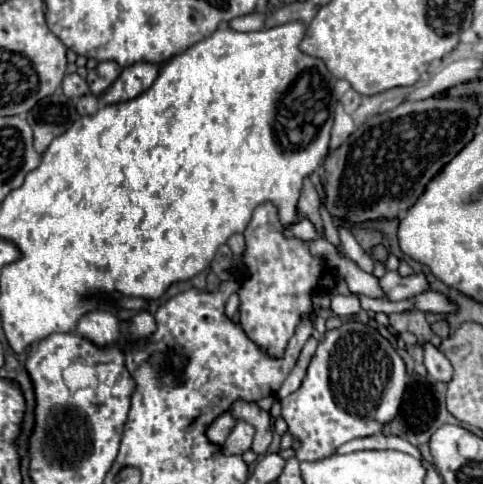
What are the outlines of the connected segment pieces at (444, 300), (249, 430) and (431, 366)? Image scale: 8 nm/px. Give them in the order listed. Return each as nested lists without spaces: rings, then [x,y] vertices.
[[[426,289],[426,291],[422,291],[414,297],[414,311],[434,313],[434,315],[448,315],[448,313],[456,313],[458,305],[454,301],[450,301],[444,293]]]
[[[240,421],[234,427],[232,435],[226,439],[226,443],[222,445],[222,451],[226,455],[242,455],[244,451],[250,449],[252,439],[254,439],[254,427],[250,423],[246,423],[246,421]]]
[[[424,343],[424,365],[426,365],[426,369],[428,369],[430,381],[434,381],[434,383],[438,383],[438,381],[448,383],[448,381],[452,379],[452,373],[454,373],[452,365],[450,365],[450,371],[442,371],[442,369],[448,367],[448,361],[446,361],[446,357],[444,357],[434,345],[430,345],[430,343]]]

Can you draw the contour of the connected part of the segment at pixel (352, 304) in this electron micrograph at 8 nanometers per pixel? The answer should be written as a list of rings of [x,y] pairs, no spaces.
[[[334,295],[330,309],[338,315],[338,317],[352,317],[360,311],[360,301],[356,295]]]

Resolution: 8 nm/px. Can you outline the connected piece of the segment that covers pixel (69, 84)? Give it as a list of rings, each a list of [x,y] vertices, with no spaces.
[[[76,73],[66,75],[62,87],[64,87],[64,95],[68,95],[68,97],[82,97],[82,95],[88,95],[90,93],[88,83],[82,77],[78,77]]]

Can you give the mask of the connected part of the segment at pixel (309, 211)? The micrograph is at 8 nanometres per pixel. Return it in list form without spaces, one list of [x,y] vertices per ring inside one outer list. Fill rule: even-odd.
[[[306,179],[306,181],[304,181],[304,191],[302,191],[302,197],[300,197],[300,203],[298,203],[298,211],[300,211],[300,215],[312,219],[318,229],[322,229],[322,225],[320,225],[320,215],[318,215],[318,207],[320,207],[320,197],[318,197],[318,193],[314,191],[310,179]]]

